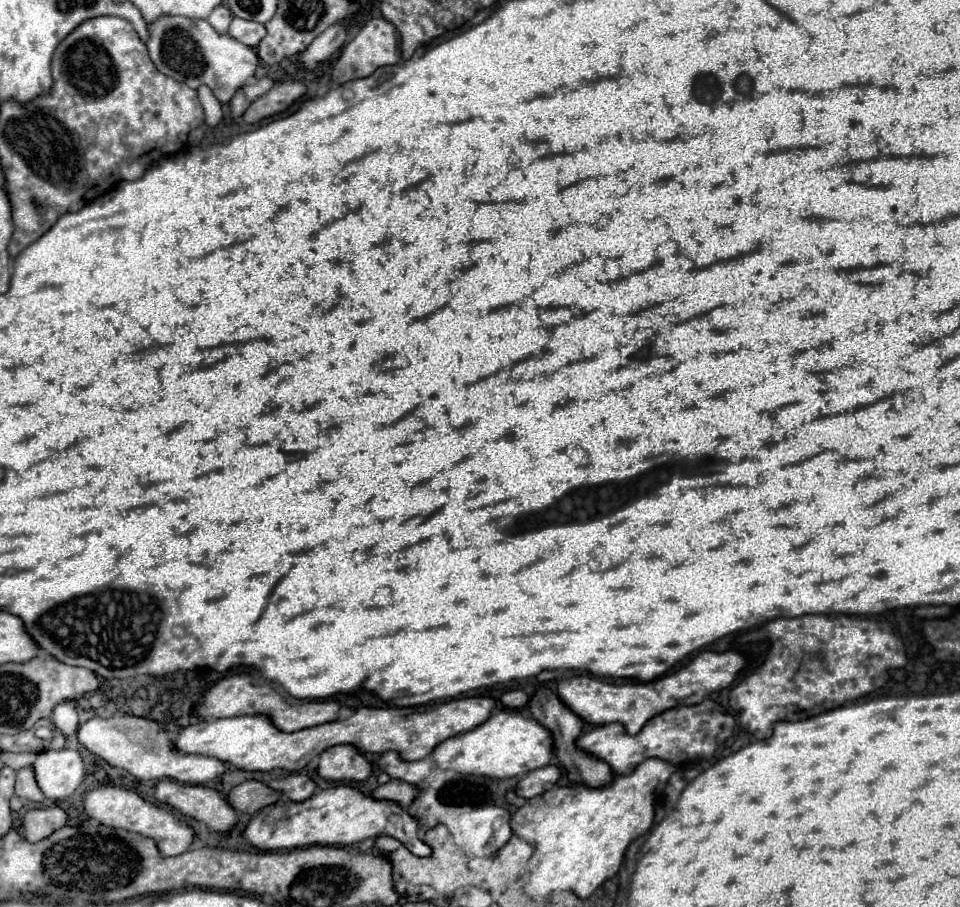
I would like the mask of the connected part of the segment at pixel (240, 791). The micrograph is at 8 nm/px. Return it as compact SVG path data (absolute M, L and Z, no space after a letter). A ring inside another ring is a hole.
M256 779L244 781L228 793L228 801L238 813L256 813L258 809L276 803L280 797L280 791L274 791L266 783Z

